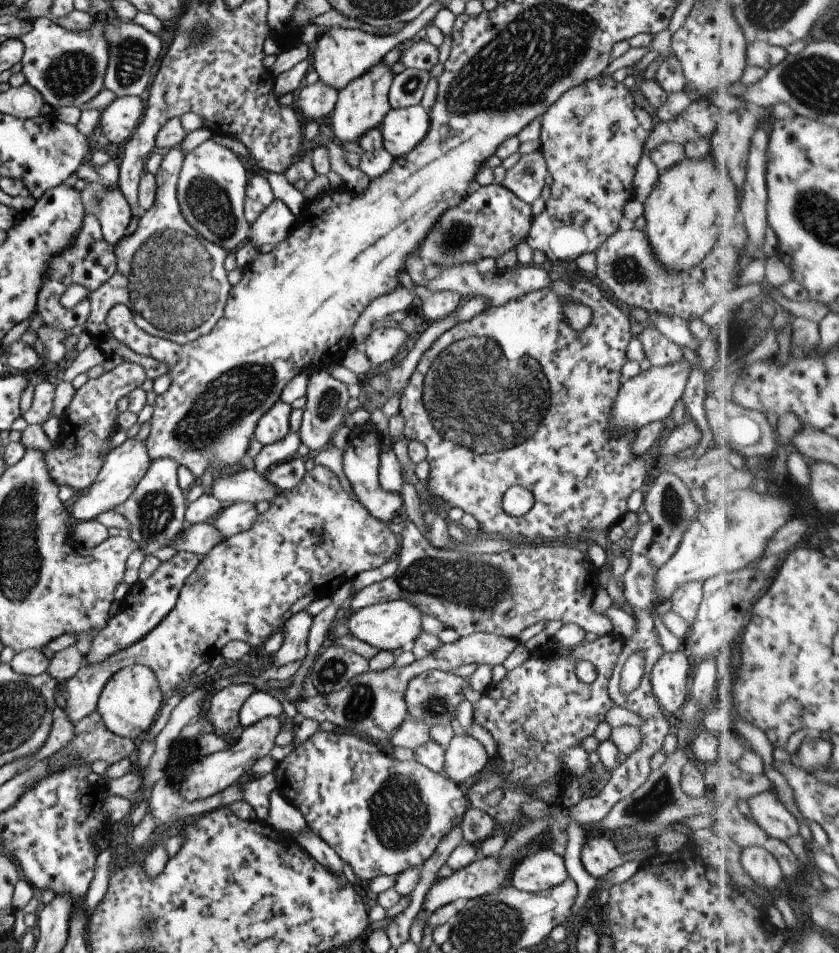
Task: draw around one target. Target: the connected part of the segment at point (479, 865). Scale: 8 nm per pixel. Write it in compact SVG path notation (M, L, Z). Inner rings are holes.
M498 854L484 857L482 860L476 859L472 864L466 866L466 868L454 871L451 876L436 880L425 896L422 908L416 915L416 921L426 925L428 918L430 918L438 908L448 903L455 902L460 898L470 900L472 898L480 898L480 896L486 896L486 894L492 894L492 892L502 887L504 880L506 880L506 876L510 874L510 870L512 870L513 866L512 859L511 857L500 860Z

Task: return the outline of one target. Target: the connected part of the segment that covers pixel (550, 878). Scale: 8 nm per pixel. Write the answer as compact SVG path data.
M544 847L515 864L511 884L519 892L537 893L563 884L568 876L563 857Z

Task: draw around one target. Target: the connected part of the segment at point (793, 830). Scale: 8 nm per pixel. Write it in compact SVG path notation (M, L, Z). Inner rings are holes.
M766 791L752 797L745 805L753 818L770 836L790 840L800 834L800 820L778 798L776 791Z

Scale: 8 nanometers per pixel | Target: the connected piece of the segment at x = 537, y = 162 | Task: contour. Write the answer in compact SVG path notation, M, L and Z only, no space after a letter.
M536 150L521 156L518 162L506 171L506 178L501 185L531 205L540 197L548 171L544 155L540 150Z

